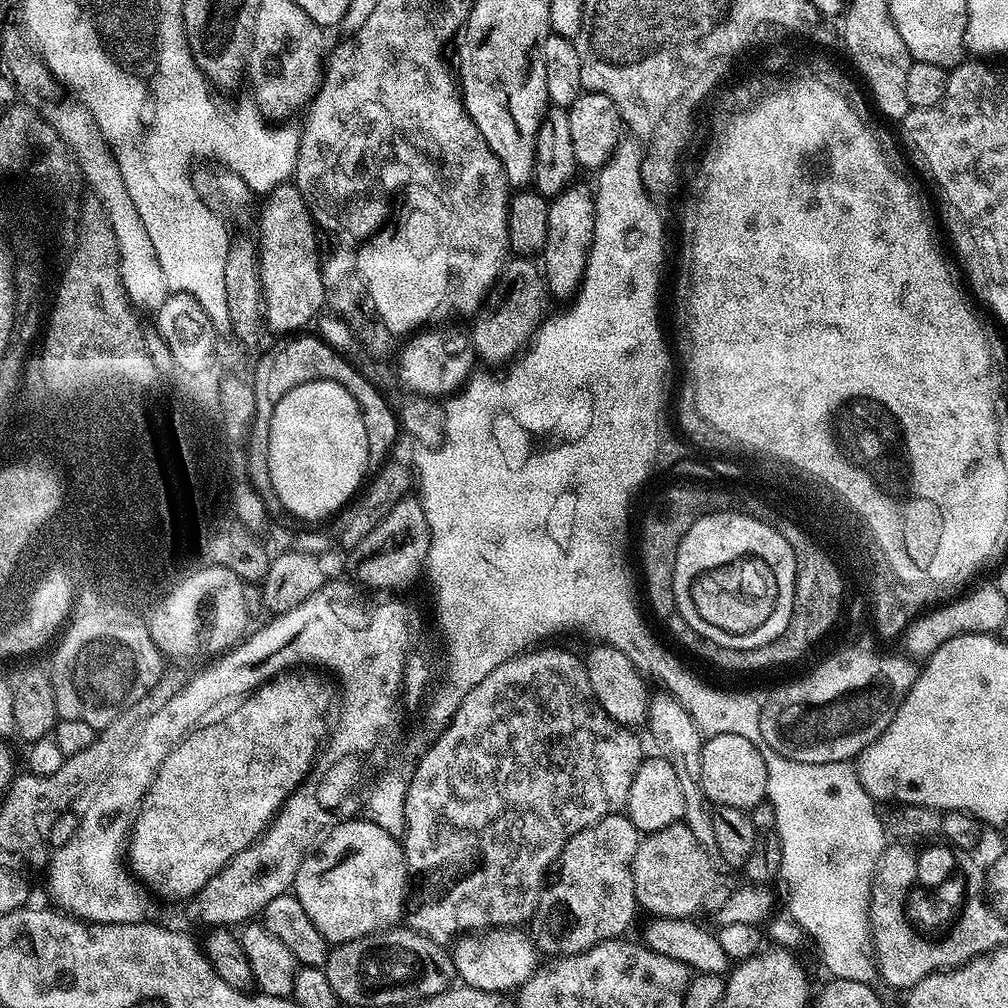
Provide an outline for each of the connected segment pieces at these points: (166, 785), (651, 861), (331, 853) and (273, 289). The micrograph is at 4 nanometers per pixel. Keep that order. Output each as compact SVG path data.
M297 674L277 675L247 693L237 704L240 705L229 716L213 719L184 737L170 758L162 762L156 781L148 788L140 803L140 813L132 823L126 844L131 875L142 884L144 880L145 889L148 887L168 900L191 901L218 870L260 837L287 796L309 779L308 771L316 754L318 758L316 740L325 739L326 732L316 718L316 713L324 709L322 693L314 682L301 680Z
M683 822L671 824L657 832L647 833L641 839L632 863L637 905L643 911L645 908L646 911L652 912L648 914L655 914L656 916L695 917L697 915L695 912L699 913L704 907L706 894L710 894L710 890L716 887L718 883L716 868L712 865L711 859L713 860L713 857L710 855L709 849L702 847L700 840L694 838L694 834L690 834L688 825Z
M348 818L336 824L319 841L318 847L309 851L302 866L298 866L294 885L294 895L298 902L302 902L306 914L310 914L310 922L318 926L318 931L332 946L345 944L363 936L374 936L378 932L386 932L389 928L397 927L405 915L406 897L410 892L408 864L404 861L401 841L382 830L382 826L373 824L371 819L354 819Z
M284 181L276 185L263 200L262 232L258 235L258 248L266 326L280 334L294 334L305 329L302 327L325 307L318 240L308 202L302 199L295 183Z

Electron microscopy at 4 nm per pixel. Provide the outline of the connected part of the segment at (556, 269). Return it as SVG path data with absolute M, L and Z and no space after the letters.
M591 187L567 188L562 194L551 197L549 206L549 232L542 251L542 271L553 297L575 297L584 271L588 265L588 252L592 249L594 226L596 225L596 202Z

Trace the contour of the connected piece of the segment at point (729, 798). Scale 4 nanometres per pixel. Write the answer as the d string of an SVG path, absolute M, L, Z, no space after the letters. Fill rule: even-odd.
M718 734L704 740L700 781L706 798L716 806L753 810L768 795L766 762L762 762L762 754L758 754L754 742L750 742L750 738L742 738L742 734Z

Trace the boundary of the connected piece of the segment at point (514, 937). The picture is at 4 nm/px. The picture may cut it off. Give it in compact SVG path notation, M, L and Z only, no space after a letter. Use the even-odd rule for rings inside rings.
M492 926L475 934L464 934L451 949L455 975L463 983L478 990L490 990L501 994L518 990L537 970L538 949L527 931L516 926ZM457 943L457 944L456 944ZM512 988L512 989L511 989Z

